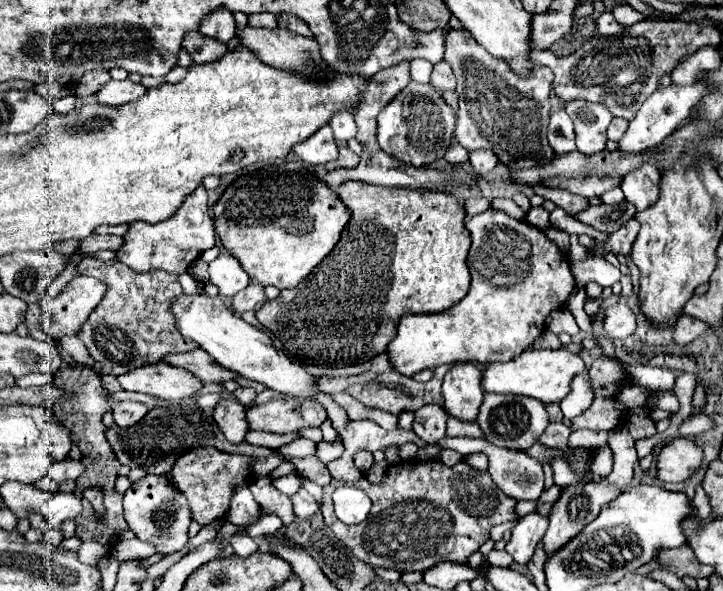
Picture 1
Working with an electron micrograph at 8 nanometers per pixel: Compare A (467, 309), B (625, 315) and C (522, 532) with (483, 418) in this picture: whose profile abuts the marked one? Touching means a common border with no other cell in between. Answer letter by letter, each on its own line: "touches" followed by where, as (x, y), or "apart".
A: apart
B: apart
C: apart

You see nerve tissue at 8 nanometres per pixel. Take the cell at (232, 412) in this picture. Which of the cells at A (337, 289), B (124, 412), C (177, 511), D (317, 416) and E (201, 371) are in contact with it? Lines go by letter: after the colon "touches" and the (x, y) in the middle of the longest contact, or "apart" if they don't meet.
A: apart
B: apart
C: apart
D: touches (245, 419)
E: apart

